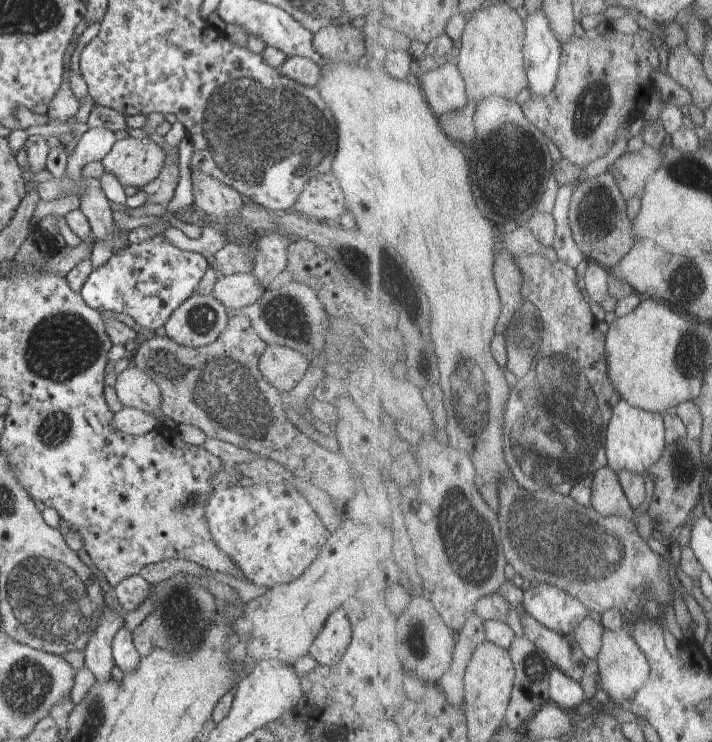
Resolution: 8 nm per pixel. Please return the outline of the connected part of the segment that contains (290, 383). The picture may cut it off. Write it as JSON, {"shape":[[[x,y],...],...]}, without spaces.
{"shape":[[[266,345],[259,358],[261,375],[278,392],[293,390],[308,370],[308,359],[289,346]]]}

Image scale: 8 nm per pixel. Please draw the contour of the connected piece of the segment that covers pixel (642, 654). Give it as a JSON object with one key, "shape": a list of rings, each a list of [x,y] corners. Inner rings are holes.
{"shape":[[[625,627],[617,631],[604,630],[605,645],[598,660],[600,664],[600,674],[599,674],[599,687],[608,691],[612,701],[621,705],[622,702],[634,702],[635,698],[640,694],[640,691],[650,682],[651,676],[653,675],[653,666],[651,663],[651,658],[648,653],[640,646],[637,641],[637,637],[632,628]]]}

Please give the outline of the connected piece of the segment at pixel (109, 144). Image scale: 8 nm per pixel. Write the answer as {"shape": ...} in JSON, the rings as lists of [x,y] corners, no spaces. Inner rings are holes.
{"shape":[[[89,128],[68,158],[66,176],[78,179],[81,169],[94,161],[102,161],[117,142],[114,132],[106,128]]]}

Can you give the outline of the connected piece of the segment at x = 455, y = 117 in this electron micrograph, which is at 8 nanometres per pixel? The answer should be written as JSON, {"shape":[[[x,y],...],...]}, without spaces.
{"shape":[[[506,2],[480,10],[470,20],[455,54],[455,60],[467,79],[470,102],[467,107],[446,115],[450,126],[444,128],[450,136],[464,142],[474,142],[479,132],[477,114],[480,105],[491,96],[503,96],[515,101],[530,86],[525,53],[528,38],[527,21],[520,16],[517,9]]]}

